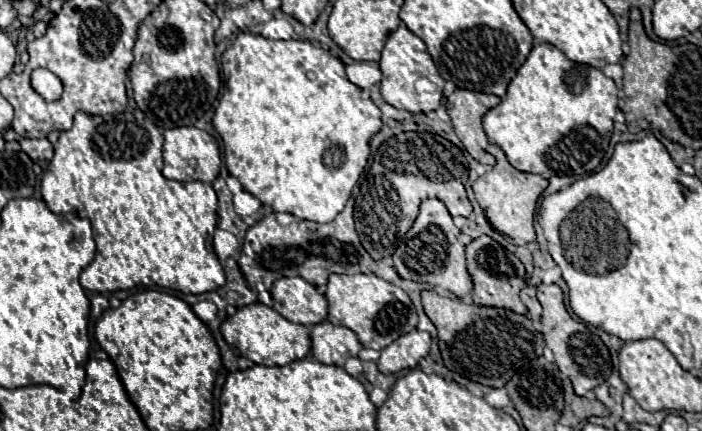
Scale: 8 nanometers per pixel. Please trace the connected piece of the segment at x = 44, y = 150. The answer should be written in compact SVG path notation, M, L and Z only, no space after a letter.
M23 138L19 140L19 144L21 144L21 150L35 162L53 158L53 144L47 138L35 138L35 140Z

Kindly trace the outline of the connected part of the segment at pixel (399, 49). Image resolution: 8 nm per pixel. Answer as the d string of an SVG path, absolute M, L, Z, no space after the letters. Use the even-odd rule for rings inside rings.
M401 24L395 32L389 34L387 44L381 52L381 60L379 60L379 68L383 72L383 80L381 80L381 96L385 102L389 102L391 106L399 108L399 110L407 110L407 112L431 112L431 108L439 108L441 98L443 98L443 86L445 80L439 76L425 44L421 38L417 38L405 24ZM419 78L427 78L431 82L437 84L437 92L433 94L417 94L415 90L415 82Z

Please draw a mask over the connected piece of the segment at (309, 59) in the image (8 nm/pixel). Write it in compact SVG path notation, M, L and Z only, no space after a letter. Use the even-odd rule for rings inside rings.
M239 34L237 40L223 52L221 56L223 74L225 74L225 92L219 100L219 108L213 116L213 128L221 134L225 144L225 164L231 176L235 176L247 192L251 192L261 204L271 206L273 212L287 212L301 220L311 222L331 222L347 204L351 190L354 189L369 160L369 142L381 130L381 112L373 104L373 100L365 98L365 92L349 82L345 74L345 66L341 60L325 52L323 48L307 42L307 40L267 40L259 34Z

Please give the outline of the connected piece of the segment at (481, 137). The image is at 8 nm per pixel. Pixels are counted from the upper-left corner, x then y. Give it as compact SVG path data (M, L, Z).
M455 90L447 98L447 114L465 150L481 164L495 166L495 158L487 154L487 136L483 132L483 116L501 100L493 94L475 94L471 90Z

